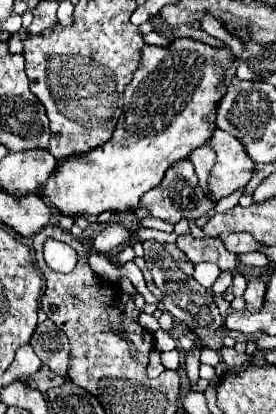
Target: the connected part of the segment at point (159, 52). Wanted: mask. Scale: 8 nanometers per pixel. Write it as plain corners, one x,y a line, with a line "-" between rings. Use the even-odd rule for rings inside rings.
173,39
167,47
145,45
145,47
141,49
141,63
139,63
139,69
135,71
133,81
131,81
131,83
125,87
125,91
123,91
125,105
123,105
123,113
121,113
121,117
119,117
119,121
117,121
117,127
115,127
113,137
107,141
107,145
103,145
103,147
99,147
99,149
93,149
93,151
89,151
89,153
85,153
85,155
81,155
81,157
63,159
61,165
57,165
57,169
51,173
51,177
49,177
47,183
43,185
43,189
41,189
43,197
45,197
53,207
57,207
63,215
67,215
67,217
81,217
81,215
85,215
87,219
95,219
97,215
101,215
103,211
109,211
109,209
111,209
111,211
133,211
133,209
139,205
141,195
147,193
149,189
157,187
157,185
163,181
165,171
167,171
173,163
183,161
183,159
189,159
189,155
191,155
193,149
205,145
205,143
211,139
211,133
215,131
215,113
217,113
217,105
219,105
219,101
225,97
225,93
227,93
227,87
221,87
219,83
225,79
225,71
231,67
231,63
233,63
233,53
231,53
229,47
219,47
219,49
217,49
217,47
205,45
205,43
195,41
195,39

